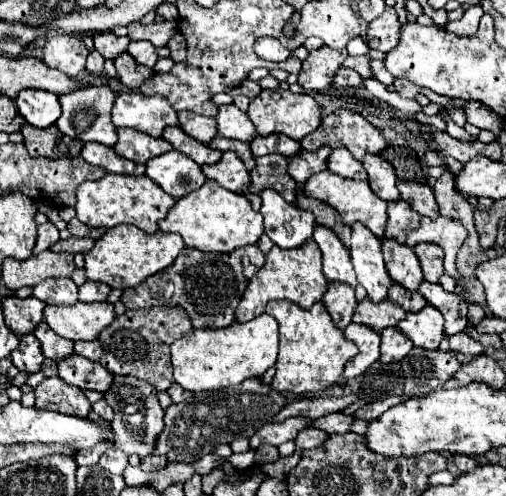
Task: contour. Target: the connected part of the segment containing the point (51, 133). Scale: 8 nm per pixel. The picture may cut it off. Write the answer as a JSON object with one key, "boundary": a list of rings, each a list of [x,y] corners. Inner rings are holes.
{"boundary":[[[30,124],[22,126],[24,146],[30,156],[46,156],[46,158],[62,158],[62,156],[78,156],[76,142],[64,136],[56,126],[50,128],[34,128]]]}

